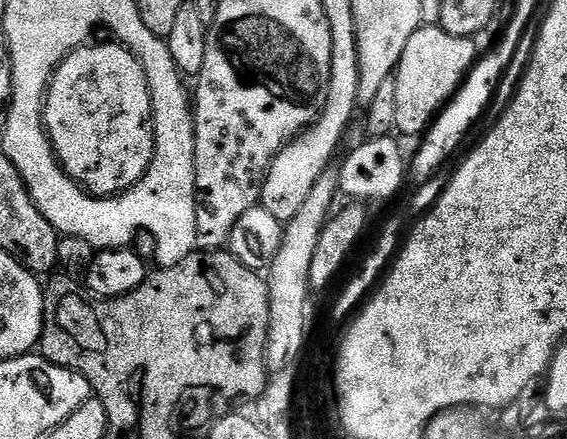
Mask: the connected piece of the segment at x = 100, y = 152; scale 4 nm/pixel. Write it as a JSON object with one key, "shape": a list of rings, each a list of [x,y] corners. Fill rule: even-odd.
{"shape":[[[119,41],[111,42],[100,43],[97,47],[85,45],[71,51],[52,74],[52,83],[48,87],[48,97],[44,101],[44,127],[48,130],[48,140],[52,142],[60,166],[63,167],[65,173],[74,182],[80,184],[92,196],[117,196],[130,190],[150,169],[152,158],[155,155],[155,121],[152,117],[151,93],[148,78],[146,77],[146,69],[142,69],[136,54],[129,51],[123,43]]]}

